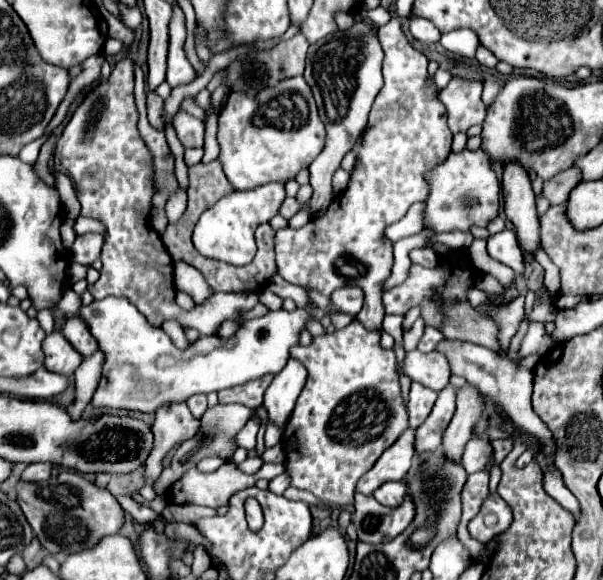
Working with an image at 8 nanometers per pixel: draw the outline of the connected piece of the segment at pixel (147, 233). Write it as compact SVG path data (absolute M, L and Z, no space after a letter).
M124 57L116 63L108 79L96 83L94 89L86 93L66 123L54 153L54 169L70 177L82 205L80 215L98 219L106 227L100 279L88 285L88 291L94 299L104 299L108 295L126 297L152 327L162 327L164 321L174 319L188 328L195 328L200 335L210 336L216 325L226 319L242 321L240 313L252 309L258 297L254 293L216 293L216 301L192 307L190 311L178 307L172 277L174 261L160 235L150 225L148 215L156 193L154 163L136 127L138 111L134 103L132 67L132 59Z

